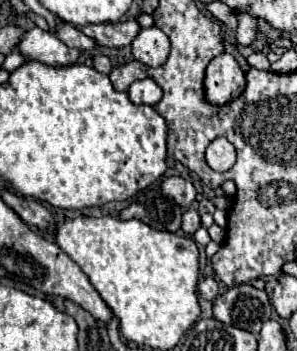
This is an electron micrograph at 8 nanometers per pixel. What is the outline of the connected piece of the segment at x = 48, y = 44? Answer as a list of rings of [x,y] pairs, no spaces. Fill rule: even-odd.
[[[40,28],[28,30],[18,42],[16,50],[26,60],[38,60],[46,66],[70,66],[78,60],[80,54],[80,50],[68,48],[52,32],[44,32]]]

